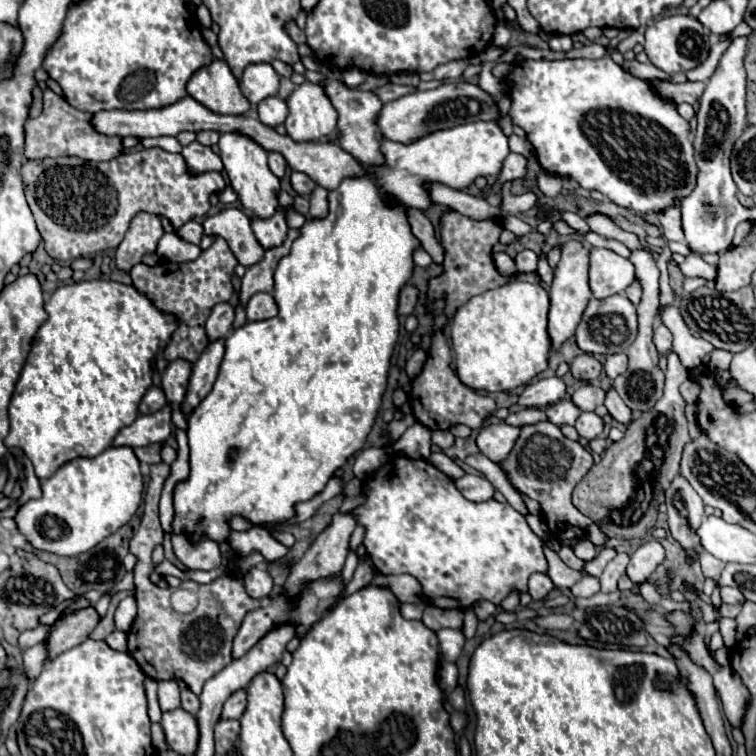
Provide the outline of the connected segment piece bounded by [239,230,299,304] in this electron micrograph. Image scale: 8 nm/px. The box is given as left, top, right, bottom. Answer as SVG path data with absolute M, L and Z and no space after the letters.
M289 230L287 238L281 246L265 250L265 256L261 262L247 268L245 276L241 278L241 302L247 304L247 300L257 292L273 292L273 272L275 264L289 252L295 236L299 236L299 230Z

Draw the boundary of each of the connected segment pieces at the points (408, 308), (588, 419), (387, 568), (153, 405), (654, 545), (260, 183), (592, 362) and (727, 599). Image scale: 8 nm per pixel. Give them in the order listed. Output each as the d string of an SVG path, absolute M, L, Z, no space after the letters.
M405 284L399 294L399 314L409 316L417 304L417 298L419 298L419 290L413 284Z
M583 412L577 422L575 422L575 430L579 432L581 438L585 440L593 440L601 434L603 430L603 420L595 414L595 412Z
M397 456L373 474L365 490L367 502L355 508L355 512L359 512L359 524L365 526L363 546L377 572L415 576L421 582L427 600L439 608L465 610L479 600L501 604L515 588L527 592L527 576L531 576L531 572L547 572L543 540L531 532L521 512L495 500L479 504L467 500L449 476L425 460Z
M151 386L143 400L141 400L141 414L149 414L149 412L157 412L159 408L163 408L167 404L167 398L163 394L163 390L159 386Z
M657 540L645 542L629 560L627 564L627 576L633 584L643 584L649 580L649 576L655 572L655 568L663 562L665 550Z
M237 132L221 134L217 146L219 146L219 156L223 160L229 182L233 190L239 194L239 200L243 202L243 206L255 212L255 216L271 216L271 212L275 212L275 208L279 206L277 202L279 178L267 166L267 152L249 136L243 136Z
M581 354L581 356L577 356L577 358L573 360L573 364L571 364L573 376L575 376L577 380L583 380L583 382L589 382L589 380L597 378L597 376L601 374L601 370L603 370L601 362L599 362L595 356L591 356L591 354Z
M721 588L721 598L725 604L743 604L745 598L737 588Z

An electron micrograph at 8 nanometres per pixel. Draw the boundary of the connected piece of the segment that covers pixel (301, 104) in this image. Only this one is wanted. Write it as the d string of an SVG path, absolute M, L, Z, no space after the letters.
M303 82L301 86L297 86L295 92L287 98L287 106L289 106L289 116L285 120L285 128L295 142L317 142L335 130L335 120L337 120L335 108L331 100L323 96L323 88L319 88L317 84Z

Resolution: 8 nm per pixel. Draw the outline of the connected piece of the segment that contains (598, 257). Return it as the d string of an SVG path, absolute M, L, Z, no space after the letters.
M607 248L589 250L589 286L595 298L621 294L635 280L635 266Z

